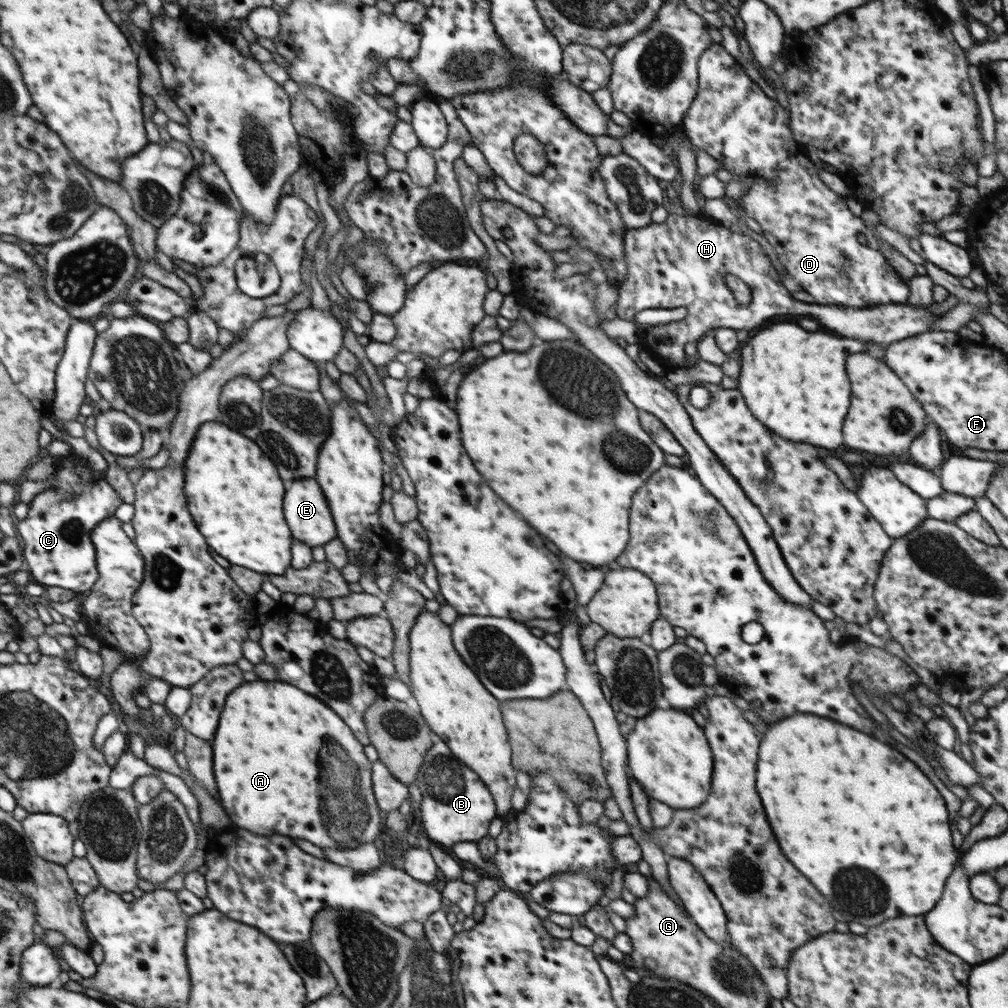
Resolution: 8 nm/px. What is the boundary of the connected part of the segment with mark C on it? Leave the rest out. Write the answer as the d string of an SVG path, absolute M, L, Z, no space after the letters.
M75 453L59 459L53 472L56 480L47 491L38 493L30 501L26 518L15 525L16 534L22 543L25 569L29 571L34 582L47 587L67 588L75 593L86 593L93 588L93 584L99 577L96 549L91 539L92 531L99 522L116 516L114 512L122 510L120 504L124 502L118 496L118 492L114 492L114 488L102 478L104 472L91 468Z

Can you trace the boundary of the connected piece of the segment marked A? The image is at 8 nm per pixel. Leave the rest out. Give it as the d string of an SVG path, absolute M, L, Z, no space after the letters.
M254 680L238 686L232 690L226 698L224 712L220 716L220 726L216 732L216 738L212 742L214 748L214 776L218 782L218 794L222 800L224 810L228 812L230 820L238 824L244 830L254 830L256 834L282 834L282 836L292 836L292 838L302 838L308 840L320 848L354 848L362 843L373 843L384 830L386 830L385 814L378 808L375 794L373 793L372 767L367 760L364 746L354 736L352 730L330 710L324 706L318 698L298 690L296 686L290 686L286 682L266 682L266 680Z

